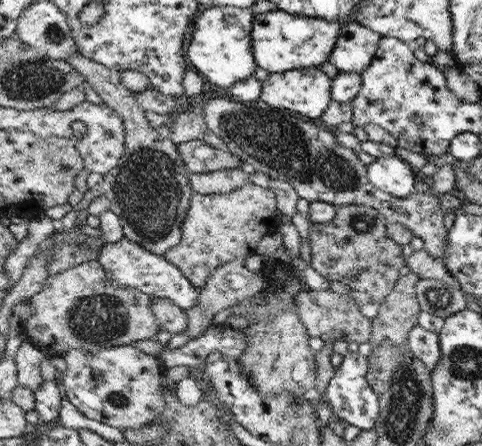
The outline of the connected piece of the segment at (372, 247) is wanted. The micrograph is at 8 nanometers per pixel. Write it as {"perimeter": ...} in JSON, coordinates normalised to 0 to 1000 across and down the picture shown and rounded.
{"perimeter":[[[757,460],[703,462],[689,498],[649,500],[643,509],[647,601],[685,632],[710,632],[734,652],[768,659],[772,670],[782,677],[793,675],[817,650],[830,621],[830,601],[840,596],[836,554],[803,531],[801,502],[803,493],[772,464]]]}

